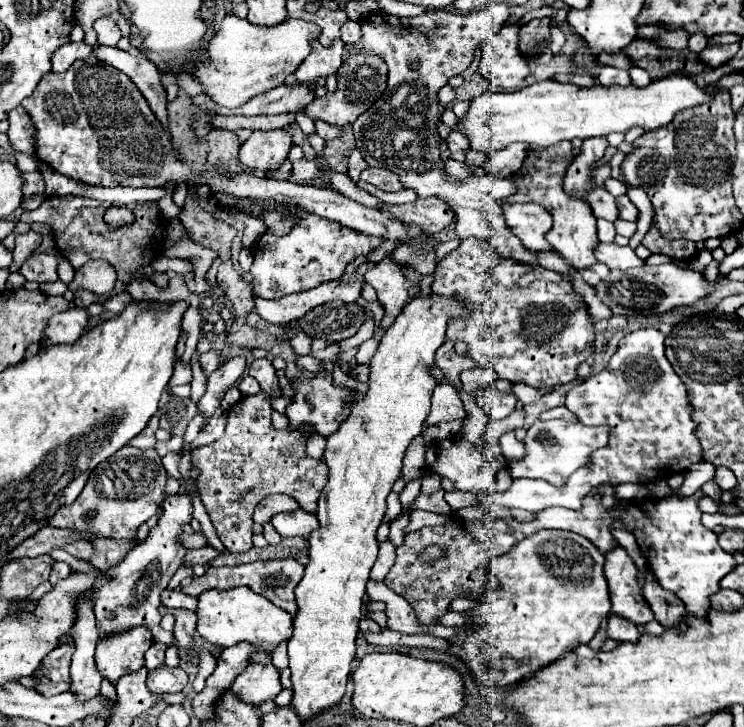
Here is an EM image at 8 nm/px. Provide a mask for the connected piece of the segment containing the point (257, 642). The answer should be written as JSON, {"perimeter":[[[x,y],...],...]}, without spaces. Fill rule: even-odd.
{"perimeter":[[[246,586],[232,590],[208,590],[198,596],[196,632],[210,644],[224,648],[242,640],[256,646],[256,650],[274,650],[282,640],[292,636],[292,616],[274,606],[268,598],[252,592]]]}

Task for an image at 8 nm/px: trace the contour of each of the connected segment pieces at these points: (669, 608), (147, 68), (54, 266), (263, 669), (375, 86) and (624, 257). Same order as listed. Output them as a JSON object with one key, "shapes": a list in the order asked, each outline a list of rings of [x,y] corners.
{"shapes":[[[[646,568],[646,582],[642,586],[642,594],[650,604],[656,620],[664,628],[672,628],[672,626],[678,626],[680,630],[684,628],[684,624],[680,624],[680,618],[686,614],[684,604],[680,604],[680,600],[676,600],[672,592],[656,584],[656,576],[652,576],[652,568]]],[[[94,46],[92,52],[98,60],[118,68],[120,72],[124,72],[136,86],[138,90],[144,94],[144,98],[148,100],[152,112],[156,114],[156,118],[162,122],[162,126],[168,126],[168,118],[166,118],[166,90],[160,82],[160,72],[158,68],[144,56],[144,54],[130,54],[124,52],[120,48],[112,48],[112,46]]],[[[34,254],[32,258],[28,258],[22,264],[20,274],[26,280],[54,282],[54,280],[58,280],[58,260],[54,254]]],[[[251,662],[237,676],[230,690],[236,692],[238,700],[244,700],[252,706],[260,706],[266,700],[274,700],[280,694],[282,684],[278,678],[278,670],[273,664]]],[[[358,52],[344,58],[336,78],[338,78],[338,90],[328,92],[324,98],[310,102],[306,106],[306,114],[310,118],[320,118],[334,126],[344,126],[344,124],[352,124],[362,112],[366,112],[384,94],[388,66],[384,64],[384,60],[380,60],[380,56],[366,56],[364,52]]],[[[600,242],[596,246],[596,258],[598,262],[606,264],[610,270],[618,268],[618,270],[628,270],[628,268],[640,268],[644,266],[644,260],[640,260],[630,246],[618,246],[614,242],[604,244]]]]}

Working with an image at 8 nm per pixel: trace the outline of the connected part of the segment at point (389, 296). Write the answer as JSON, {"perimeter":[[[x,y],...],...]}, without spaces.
{"perimeter":[[[386,254],[382,262],[366,272],[366,282],[378,292],[378,302],[384,308],[384,318],[378,324],[380,330],[388,330],[404,304],[414,296],[412,284],[404,280],[404,264],[394,262],[392,254]]]}

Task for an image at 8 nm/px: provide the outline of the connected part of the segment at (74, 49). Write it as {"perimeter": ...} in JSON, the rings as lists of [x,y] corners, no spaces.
{"perimeter":[[[68,42],[64,44],[62,48],[58,48],[58,52],[54,52],[54,72],[64,72],[68,70],[68,66],[74,62],[74,60],[80,60],[80,58],[88,58],[92,52],[90,46],[86,46],[84,42]]]}

